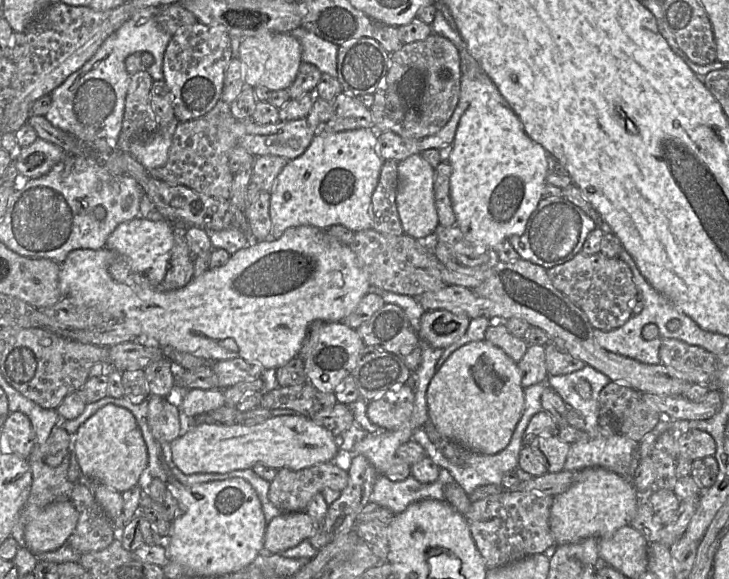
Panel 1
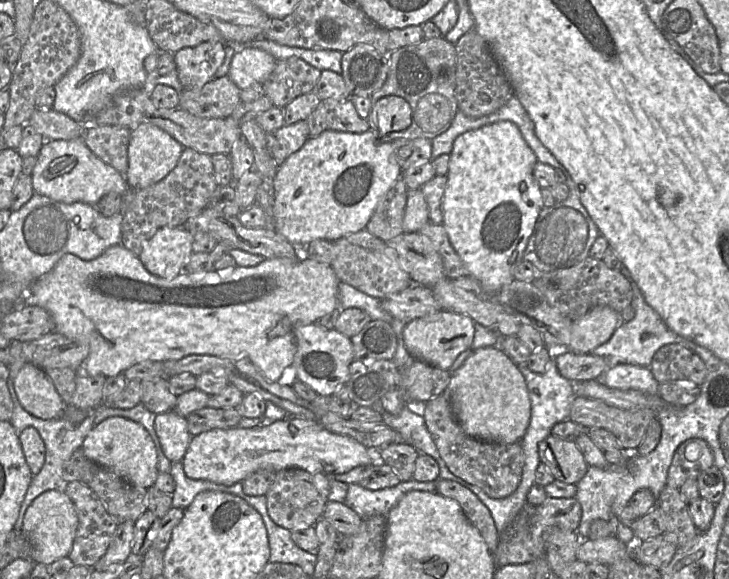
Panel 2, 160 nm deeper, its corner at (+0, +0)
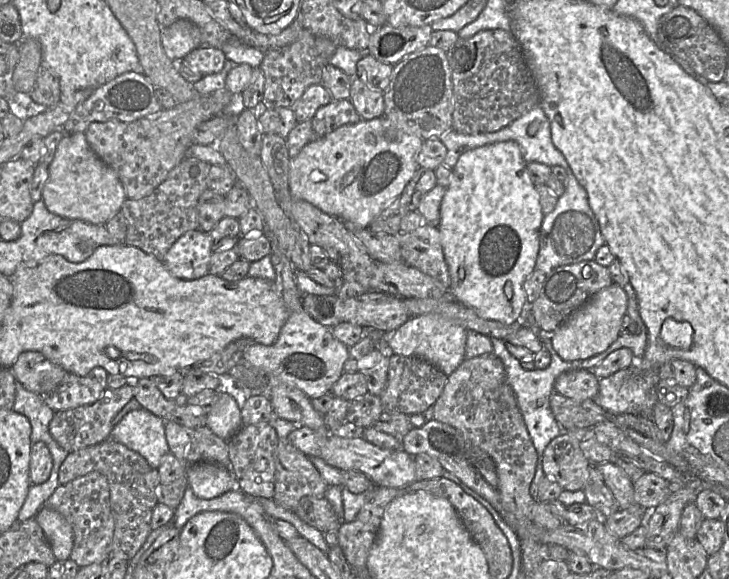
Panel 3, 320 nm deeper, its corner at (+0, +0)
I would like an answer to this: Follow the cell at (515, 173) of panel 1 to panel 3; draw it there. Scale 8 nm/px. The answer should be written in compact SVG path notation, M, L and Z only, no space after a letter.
M497 142L464 152L452 168L440 207L439 223L441 244L450 274L450 291L455 300L473 309L484 320L511 324L526 317L531 303L528 303L524 282L536 268L543 218L540 196L518 143Z

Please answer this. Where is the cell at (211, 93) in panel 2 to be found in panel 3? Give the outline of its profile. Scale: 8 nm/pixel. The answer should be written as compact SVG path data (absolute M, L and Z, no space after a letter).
M224 87L132 122L93 122L84 134L94 153L117 173L126 197L141 199L151 194L168 173L186 158L188 149L194 144L197 127L213 116L226 112L232 101L233 93Z

